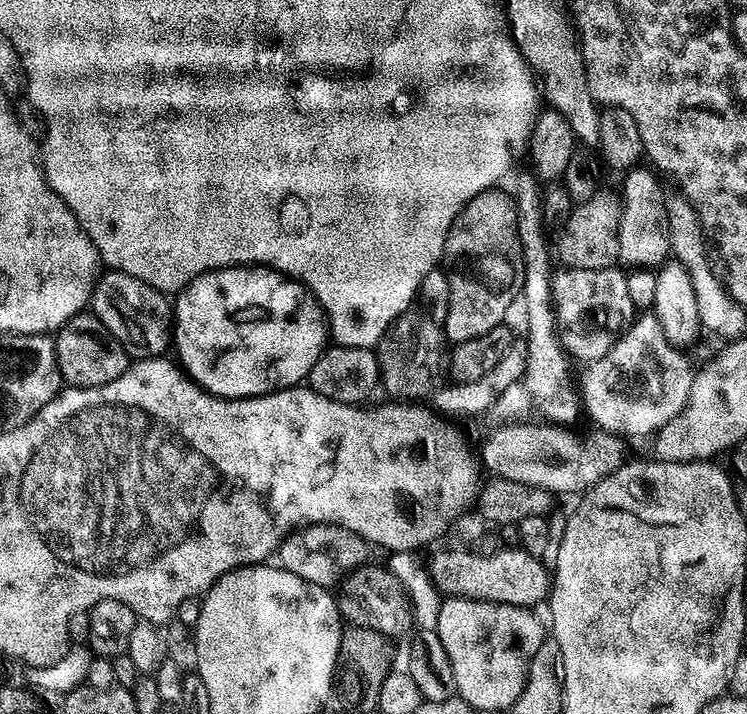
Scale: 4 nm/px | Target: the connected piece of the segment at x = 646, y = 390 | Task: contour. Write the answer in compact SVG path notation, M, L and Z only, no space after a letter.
M651 317L637 319L625 331L621 340L617 339L607 354L596 363L589 363L584 369L584 377L578 380L578 396L582 401L583 411L593 420L597 429L617 437L651 437L660 429L676 419L684 409L684 401L690 398L694 367L687 360L685 353L671 344L659 323Z

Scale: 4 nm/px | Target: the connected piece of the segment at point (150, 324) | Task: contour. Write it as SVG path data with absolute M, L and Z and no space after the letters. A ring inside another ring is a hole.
M108 270L105 273L97 279L92 292L92 315L106 326L108 333L128 351L129 357L137 360L163 357L172 344L174 308L169 297L125 272Z

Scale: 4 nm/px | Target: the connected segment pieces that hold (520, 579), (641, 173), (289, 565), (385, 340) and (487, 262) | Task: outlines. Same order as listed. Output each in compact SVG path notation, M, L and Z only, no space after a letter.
M504 546L492 556L480 556L475 550L468 552L440 552L430 563L432 583L448 598L484 600L488 604L509 604L515 608L535 609L535 604L543 605L550 591L550 572L544 569L543 561L531 556L519 546Z
M637 166L623 173L624 192L620 209L620 233L618 234L618 260L629 264L632 270L655 270L669 259L668 220L664 217L665 193L660 193L657 173L651 167Z
M308 524L284 537L274 553L274 560L290 574L298 574L298 578L314 586L331 589L332 584L339 585L344 577L369 559L368 551L370 548L365 540L341 524Z
M416 311L402 313L380 339L374 353L383 390L400 400L427 401L446 384L446 337L439 319L436 321L428 312Z
M491 188L467 201L457 213L444 243L445 255L457 258L459 269L476 268L476 272L482 272L496 286L503 285L504 278L510 280L515 274L517 277L517 264L522 256L515 201L509 193L506 195L500 190Z

